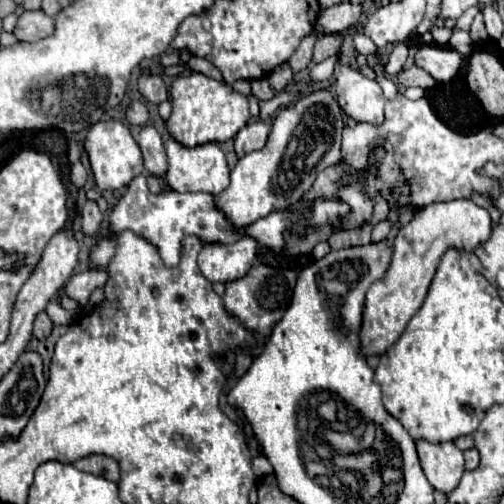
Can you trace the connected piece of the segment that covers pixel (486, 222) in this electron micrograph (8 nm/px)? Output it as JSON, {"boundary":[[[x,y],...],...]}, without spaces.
{"boundary":[[[453,199],[421,207],[411,223],[407,223],[393,245],[393,259],[385,277],[371,285],[363,309],[361,345],[365,355],[383,355],[405,331],[411,317],[421,309],[437,265],[447,249],[473,251],[491,235],[491,217],[487,209],[477,207],[469,199]]]}

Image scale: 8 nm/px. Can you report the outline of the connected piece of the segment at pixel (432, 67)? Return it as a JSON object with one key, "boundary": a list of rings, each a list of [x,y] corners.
{"boundary":[[[421,45],[415,55],[415,65],[443,83],[451,83],[459,75],[465,61],[467,57],[463,57],[459,51],[439,45]]]}

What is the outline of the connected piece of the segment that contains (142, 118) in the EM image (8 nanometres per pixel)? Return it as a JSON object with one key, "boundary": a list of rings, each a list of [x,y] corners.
{"boundary":[[[131,101],[131,105],[127,107],[127,113],[125,113],[127,121],[131,125],[145,125],[147,119],[149,119],[149,111],[147,111],[147,105],[143,101]]]}

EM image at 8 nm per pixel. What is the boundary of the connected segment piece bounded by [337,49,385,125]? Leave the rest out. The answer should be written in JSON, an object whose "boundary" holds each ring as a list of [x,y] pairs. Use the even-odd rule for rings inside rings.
{"boundary":[[[341,49],[337,51],[337,55],[340,63],[337,97],[339,97],[341,109],[345,111],[345,115],[349,115],[351,119],[359,123],[381,125],[385,121],[385,115],[383,115],[385,97],[383,97],[381,87],[373,79],[341,64]]]}

